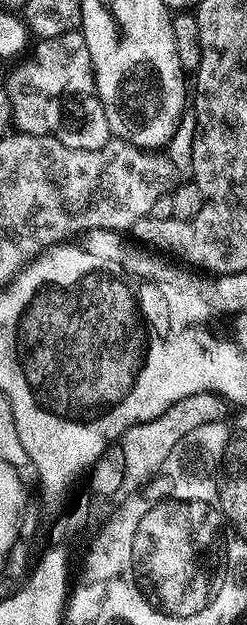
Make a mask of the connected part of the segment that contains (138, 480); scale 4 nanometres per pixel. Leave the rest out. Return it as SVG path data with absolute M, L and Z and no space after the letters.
M214 392L191 394L175 402L175 406L159 414L159 418L151 418L147 422L131 426L131 430L127 430L119 441L123 454L127 458L127 474L123 474L121 492L132 494L138 491L150 477L161 471L161 463L165 461L167 454L171 454L171 450L175 450L175 446L179 446L181 440L187 438L187 434L191 434L191 430L207 426L216 420L226 419L225 408L227 409L226 401Z

